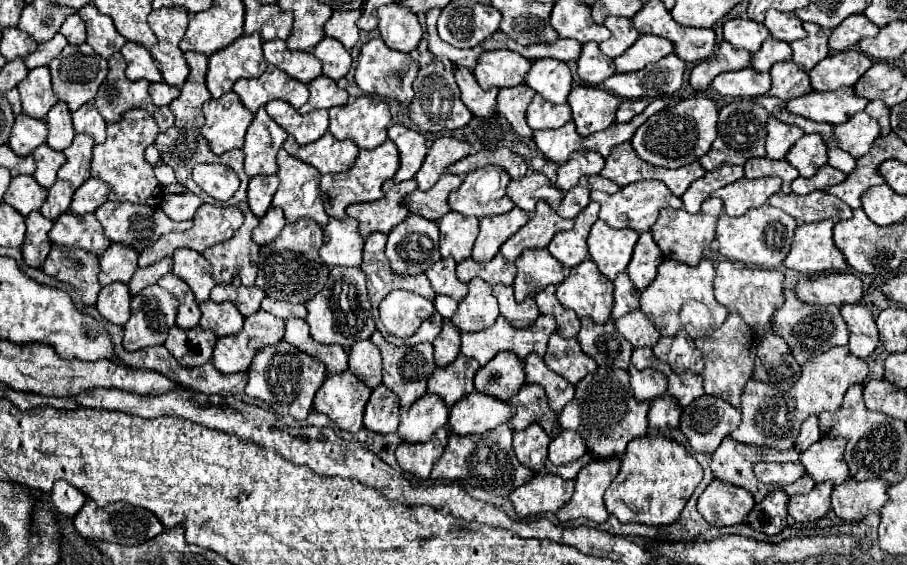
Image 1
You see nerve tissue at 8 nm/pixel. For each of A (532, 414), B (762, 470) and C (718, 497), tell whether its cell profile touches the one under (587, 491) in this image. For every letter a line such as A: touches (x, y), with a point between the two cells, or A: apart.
A: apart
B: apart
C: apart

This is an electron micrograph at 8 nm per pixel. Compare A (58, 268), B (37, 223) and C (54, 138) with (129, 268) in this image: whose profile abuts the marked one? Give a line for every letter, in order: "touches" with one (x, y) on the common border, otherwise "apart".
A: touches (98, 273)
B: apart
C: apart

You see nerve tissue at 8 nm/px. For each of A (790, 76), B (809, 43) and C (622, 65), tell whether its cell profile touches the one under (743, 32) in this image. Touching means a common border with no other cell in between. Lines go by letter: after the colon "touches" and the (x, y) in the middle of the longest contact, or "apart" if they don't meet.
A: apart
B: apart
C: apart

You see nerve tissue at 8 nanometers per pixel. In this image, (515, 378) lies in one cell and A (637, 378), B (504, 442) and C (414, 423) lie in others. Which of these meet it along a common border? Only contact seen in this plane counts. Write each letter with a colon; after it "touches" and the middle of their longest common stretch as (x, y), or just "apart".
A: apart
B: apart
C: apart

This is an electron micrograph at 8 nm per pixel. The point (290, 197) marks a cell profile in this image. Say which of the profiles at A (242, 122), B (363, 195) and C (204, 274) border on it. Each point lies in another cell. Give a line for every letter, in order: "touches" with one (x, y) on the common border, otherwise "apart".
A: apart
B: touches (321, 197)
C: apart

